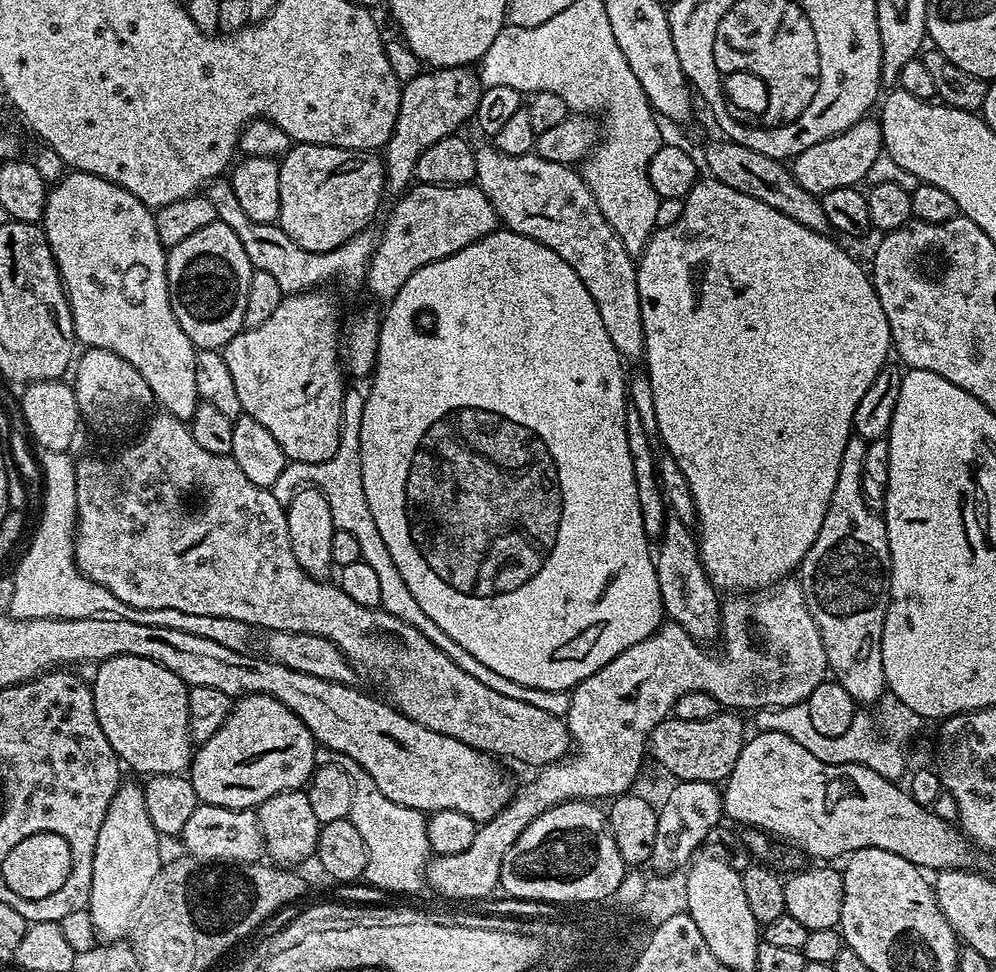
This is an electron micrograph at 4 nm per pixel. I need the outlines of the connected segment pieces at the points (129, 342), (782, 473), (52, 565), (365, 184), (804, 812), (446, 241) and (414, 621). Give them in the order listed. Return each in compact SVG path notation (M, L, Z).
M72 170L48 188L42 227L68 295L77 341L88 348L110 350L126 358L126 362L146 378L153 401L160 403L167 415L191 421L197 404L201 403L198 385L194 383L194 358L198 350L190 338L186 338L186 330L178 326L178 318L174 318L170 306L166 278L168 254L158 238L153 209L134 198L130 190L106 178Z
M698 182L693 186L683 199L684 209L678 222L657 228L638 257L636 281L644 331L642 360L648 363L648 381L654 390L659 443L678 462L682 474L686 474L686 482L690 482L690 494L694 494L700 557L706 574L720 590L763 590L791 577L806 558L806 550L814 546L814 538L822 530L822 518L826 518L826 506L830 506L830 494L834 494L834 482L838 482L846 442L854 434L854 410L858 410L862 394L870 390L870 382L889 363L892 335L869 269L865 265L863 268L842 245L835 244L831 235L807 229L765 202L732 191L730 186L709 183Z
M41 451L38 456L38 468L40 477L44 480L42 492L42 510L32 536L32 545L28 553L20 560L16 568L16 577L12 580L12 597L6 605L7 611L19 620L73 620L74 618L94 618L95 616L119 616L122 620L130 622L142 622L146 626L170 626L170 630L186 630L186 634L198 634L198 638L210 638L210 642L218 642L222 646L230 646L230 650L245 651L249 646L249 625L238 622L234 618L214 618L206 614L182 614L182 610L144 610L132 608L129 604L123 604L106 586L98 586L90 578L80 573L76 564L74 551L74 533L76 531L76 460L68 452Z
M293 143L287 154L279 161L280 173L278 174L278 198L280 199L280 219L278 227L283 235L289 236L292 243L302 246L307 252L329 252L338 246L342 246L350 238L354 238L359 232L365 231L368 224L376 216L380 208L380 199L386 196L386 185L384 183L384 162L375 151L359 152L349 148L335 148L334 146L322 146L321 144L297 144Z
M761 732L755 733L756 737L745 739L742 754L738 754L738 762L734 770L728 775L726 783L722 788L723 795L723 815L729 820L737 820L740 824L748 824L749 829L767 832L769 836L777 841L785 840L783 843L788 846L795 846L800 849L805 857L817 856L820 862L836 862L841 858L847 857L849 852L857 852L863 848L873 848L874 850L890 850L890 854L898 854L898 858L906 858L906 862L915 864L921 870L943 870L946 868L963 868L969 862L968 844L969 837L955 823L943 820L933 812L932 808L923 808L918 802L899 783L887 780L881 774L876 774L874 770L868 769L864 765L827 765L821 759L814 758L809 750L800 746L794 738L787 737L784 733Z
M417 183L399 197L384 229L379 229L378 243L368 264L366 285L383 302L391 302L406 286L410 274L422 270L430 262L438 262L475 240L497 231L498 221L490 198L475 183L434 186Z
M363 399L345 403L342 410L342 426L340 427L340 441L338 450L334 458L326 462L317 464L307 464L306 462L285 463L282 474L278 474L278 482L271 486L274 498L278 502L287 506L294 498L294 494L299 488L311 486L316 488L330 502L330 518L334 518L336 530L347 530L358 542L360 559L365 560L370 565L382 586L382 602L380 607L385 612L394 614L394 618L402 618L402 622L410 622L414 630L420 630L442 654L446 654L466 674L474 674L482 686L490 686L490 690L498 690L498 694L506 694L506 698L518 698L518 702L527 702L530 706L538 706L538 710L546 710L546 714L554 714L561 718L567 717L570 710L571 695L568 692L555 692L554 690L538 690L530 686L522 686L522 682L510 682L510 678L505 678L503 674L497 674L490 670L490 666L482 666L474 654L469 654L467 650L462 650L450 634L444 633L438 626L438 622L430 622L430 617L422 611L422 606L418 606L414 594L410 594L406 582L402 579L402 574L398 574L398 566L394 566L394 558L390 558L390 550L386 550L386 542L382 542L382 534L378 534L378 526L374 526L374 514L370 514L370 506L366 502L366 490L362 486L362 462L360 461L360 431L362 430L362 410L364 409Z

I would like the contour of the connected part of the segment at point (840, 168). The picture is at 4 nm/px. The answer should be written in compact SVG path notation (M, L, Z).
M865 118L844 132L810 146L810 150L802 150L791 157L790 169L802 189L808 190L816 197L821 197L830 190L854 188L861 182L867 181L870 166L874 166L874 162L883 152L884 139L879 119Z

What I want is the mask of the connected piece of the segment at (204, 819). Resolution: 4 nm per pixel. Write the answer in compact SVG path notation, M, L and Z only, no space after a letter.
M200 803L194 810L194 815L186 821L179 839L184 840L183 851L187 855L209 862L255 864L266 852L264 835L256 813L246 808L223 808Z

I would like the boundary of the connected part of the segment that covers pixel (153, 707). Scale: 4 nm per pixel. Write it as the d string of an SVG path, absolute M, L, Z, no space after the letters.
M115 656L99 661L95 669L96 677L91 677L90 687L94 698L94 714L98 714L98 726L106 734L106 742L114 746L121 765L144 772L145 777L158 774L184 774L189 771L194 755L194 745L190 734L190 710L188 709L189 685L178 678L166 666L150 662L150 658Z

